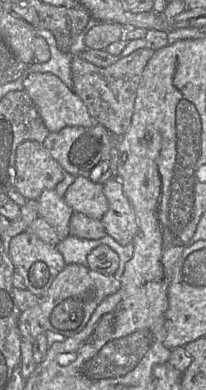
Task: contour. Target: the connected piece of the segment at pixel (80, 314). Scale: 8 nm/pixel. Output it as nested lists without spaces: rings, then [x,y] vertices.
[[[66,264],[65,268],[58,273],[51,283],[47,293],[43,297],[39,297],[39,303],[23,312],[21,312],[18,320],[18,328],[22,337],[22,341],[33,343],[36,337],[46,331],[60,334],[64,337],[72,337],[84,329],[92,313],[104,298],[116,293],[120,289],[120,280],[114,275],[103,275],[89,269],[88,266],[81,264]]]

